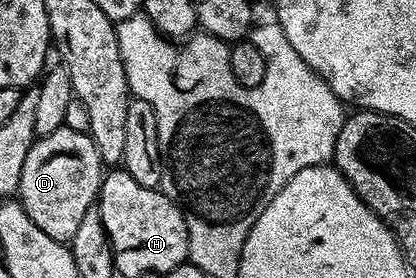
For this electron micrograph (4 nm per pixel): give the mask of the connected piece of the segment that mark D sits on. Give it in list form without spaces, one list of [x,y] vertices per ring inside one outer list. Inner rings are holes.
[[[65,127],[50,131],[45,137],[37,137],[30,147],[26,164],[22,167],[18,200],[26,215],[30,215],[50,239],[68,243],[74,231],[78,231],[86,211],[95,206],[101,180],[102,162],[91,136]]]

